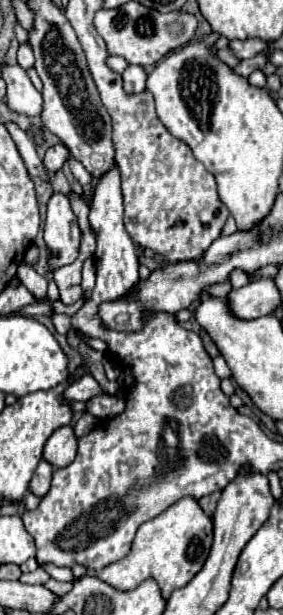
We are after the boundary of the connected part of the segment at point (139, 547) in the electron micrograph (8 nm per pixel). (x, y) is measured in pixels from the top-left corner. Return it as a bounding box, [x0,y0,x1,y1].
[98,497,212,599]

